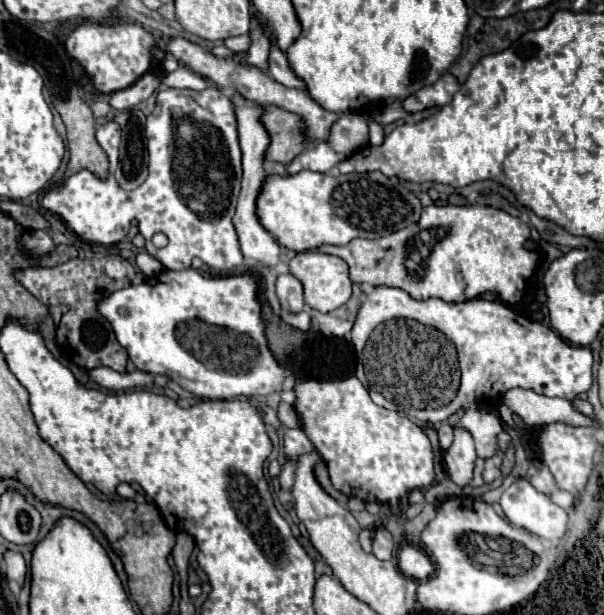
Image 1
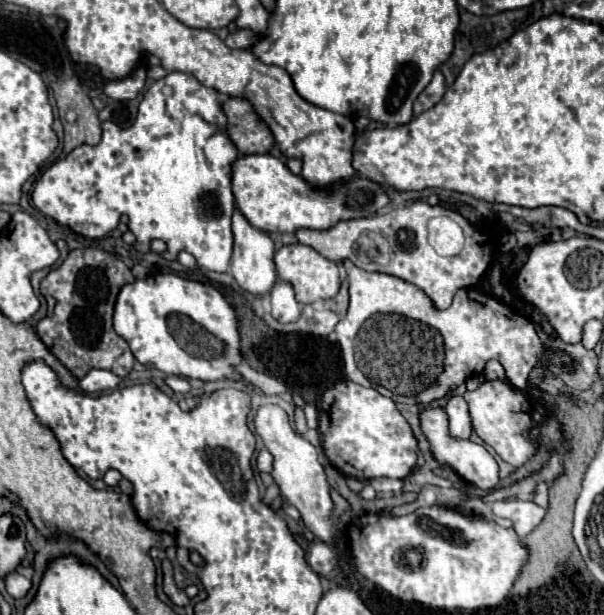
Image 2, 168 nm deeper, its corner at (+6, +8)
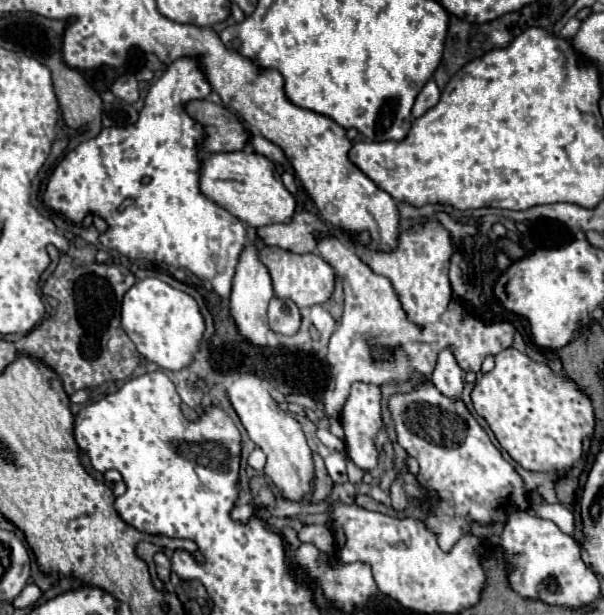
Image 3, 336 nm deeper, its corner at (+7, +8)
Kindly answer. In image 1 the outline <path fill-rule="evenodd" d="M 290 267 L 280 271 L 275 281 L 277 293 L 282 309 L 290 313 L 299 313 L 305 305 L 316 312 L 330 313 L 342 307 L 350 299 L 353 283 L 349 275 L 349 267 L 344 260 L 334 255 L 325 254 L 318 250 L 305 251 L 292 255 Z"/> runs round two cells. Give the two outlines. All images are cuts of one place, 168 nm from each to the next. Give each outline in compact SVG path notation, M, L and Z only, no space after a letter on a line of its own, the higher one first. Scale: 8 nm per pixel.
M318 250L297 253L292 257L294 259L290 261L290 267L287 267L287 270L302 282L305 305L315 309L316 312L330 313L338 307L342 307L350 299L353 283L350 279L348 264L340 257L325 254Z
M284 270L284 273L280 271L277 276L275 291L282 309L290 313L299 313L305 307L302 282L288 270Z

